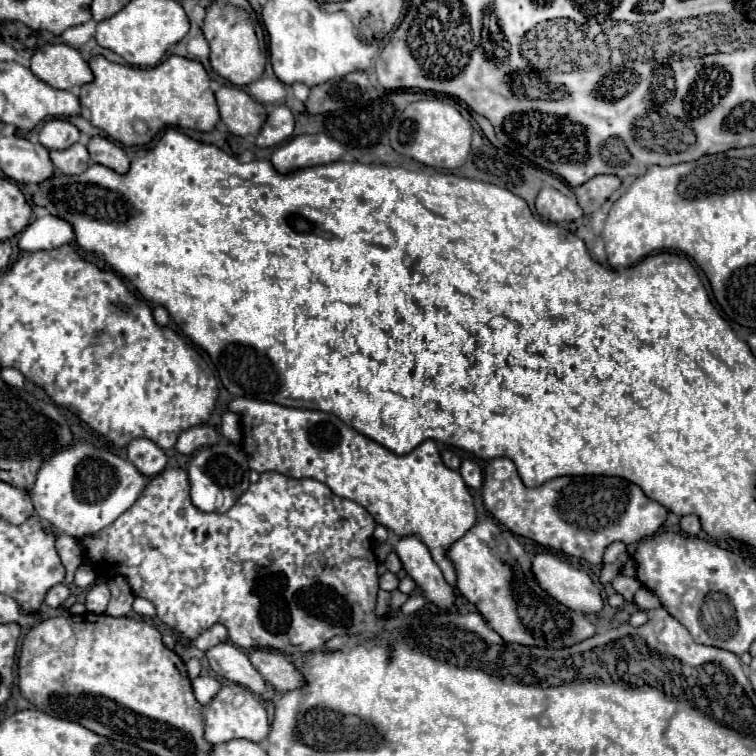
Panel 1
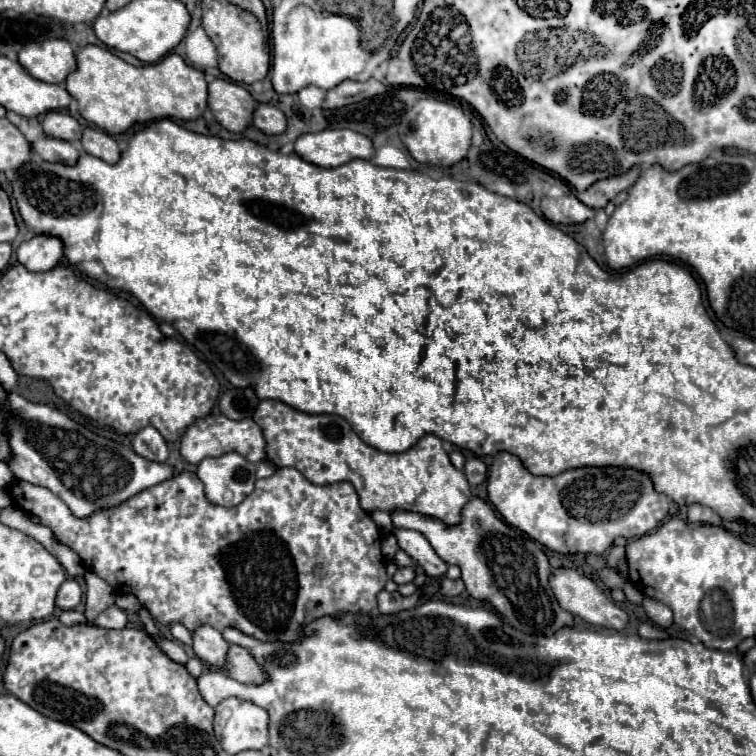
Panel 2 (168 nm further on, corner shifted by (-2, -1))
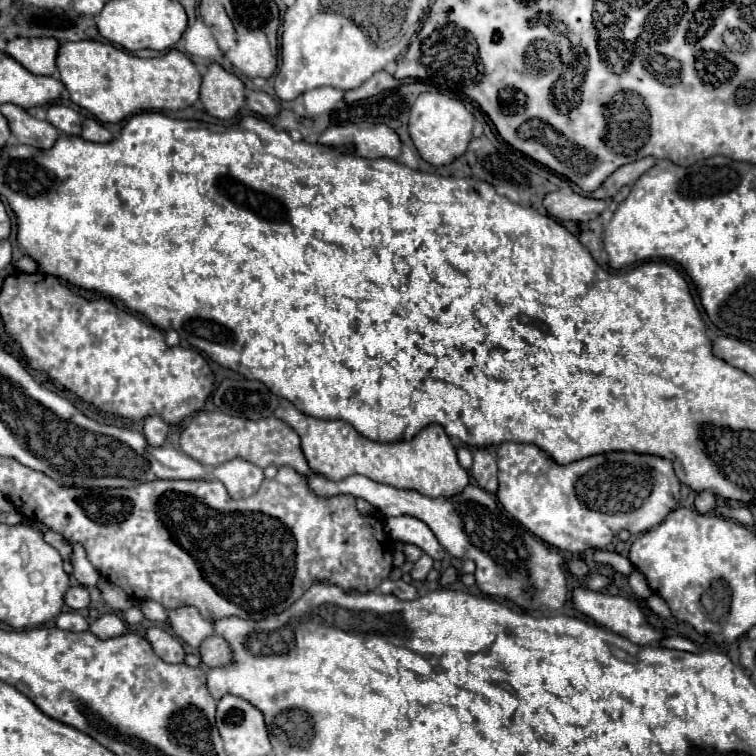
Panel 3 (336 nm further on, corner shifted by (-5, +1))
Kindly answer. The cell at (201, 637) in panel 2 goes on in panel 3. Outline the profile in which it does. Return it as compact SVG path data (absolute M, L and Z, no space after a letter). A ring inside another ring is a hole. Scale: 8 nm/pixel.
M181 605L175 609L167 609L167 615L169 615L169 625L175 631L175 635L183 639L185 643L189 643L191 647L199 647L203 639L215 633L211 621L203 619L195 607Z

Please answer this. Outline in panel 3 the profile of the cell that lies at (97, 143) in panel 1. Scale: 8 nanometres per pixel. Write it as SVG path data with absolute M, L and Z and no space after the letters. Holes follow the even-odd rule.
M83 119L83 133L81 133L83 139L87 141L93 141L93 143L107 143L111 141L111 133L95 119Z

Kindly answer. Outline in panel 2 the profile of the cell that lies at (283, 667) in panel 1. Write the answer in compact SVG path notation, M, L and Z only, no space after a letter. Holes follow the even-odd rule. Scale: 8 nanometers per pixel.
M230 645L226 671L232 679L246 685L250 683L262 685L268 681L268 673L264 671L264 667L252 657L252 653L246 647L240 647L240 645Z

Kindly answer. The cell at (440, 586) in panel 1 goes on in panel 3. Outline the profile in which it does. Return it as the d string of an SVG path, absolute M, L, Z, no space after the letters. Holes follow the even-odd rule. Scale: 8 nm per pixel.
M411 515L387 517L385 519L385 531L393 539L399 539L403 543L413 543L413 545L421 547L433 559L443 559L445 557L445 549L441 547L441 543L433 535L433 531L427 527L427 523L423 523L417 517L411 517Z

